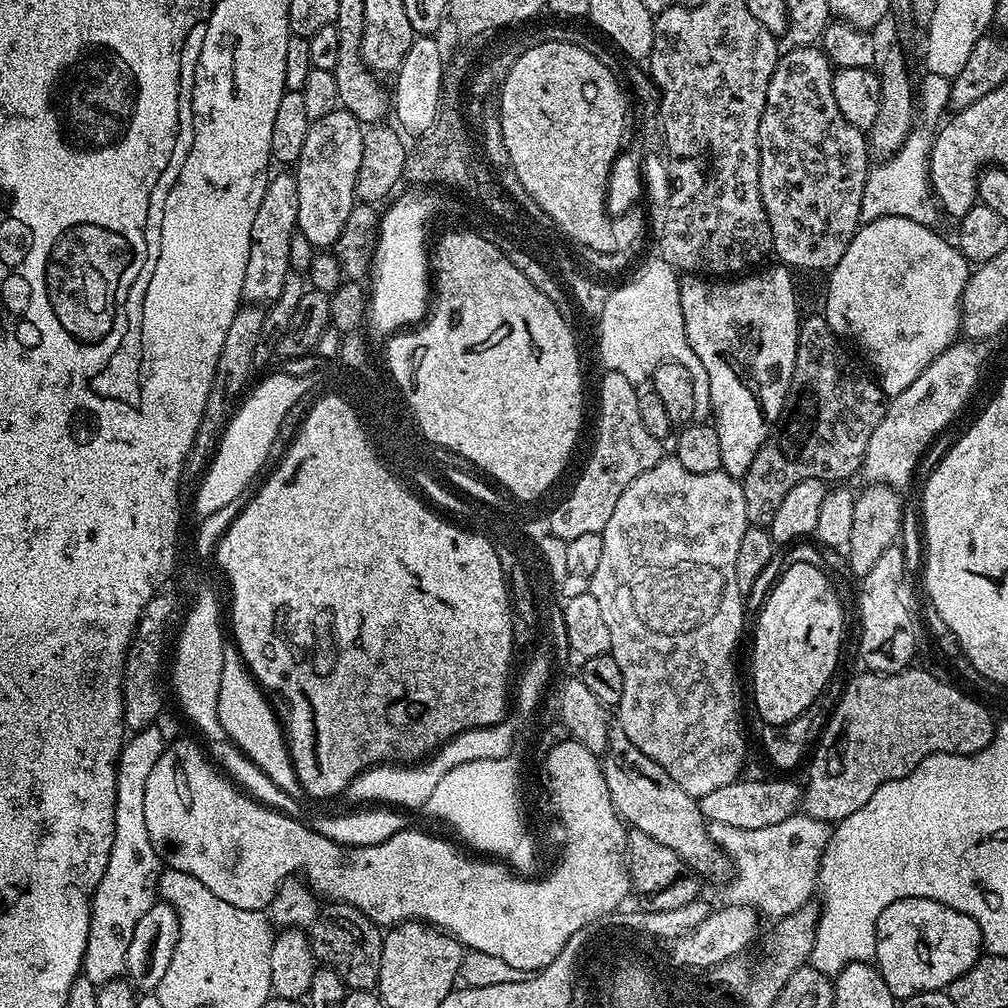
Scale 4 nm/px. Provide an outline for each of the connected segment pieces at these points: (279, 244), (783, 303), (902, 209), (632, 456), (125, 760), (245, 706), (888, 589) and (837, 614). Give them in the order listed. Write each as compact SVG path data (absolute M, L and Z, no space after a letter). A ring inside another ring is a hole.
M273 175L268 182L266 194L262 194L262 206L254 214L254 226L250 230L250 258L246 262L246 278L242 282L242 297L245 301L263 305L284 292L288 284L290 242L297 235L298 190L295 175Z
M765 267L739 278L705 278L700 274L679 277L684 329L694 354L702 358L706 374L710 374L710 394L706 400L712 405L712 420L722 450L720 466L728 475L737 478L743 478L746 470L750 470L750 462L754 462L758 450L762 450L772 435L774 425L784 413L784 402L794 374L802 312L796 309L793 273L787 267L775 267Z
M913 127L906 142L896 153L871 169L866 178L866 190L862 190L861 221L867 222L897 216L910 218L919 224L935 225L938 204L930 187L928 157L932 154L933 129Z
M605 371L603 375L598 384L603 399L598 406L600 417L596 420L596 441L592 444L592 453L570 491L546 517L549 533L564 541L579 538L582 534L603 533L606 522L610 522L610 514L614 514L614 506L618 506L618 498L622 498L622 490L626 490L638 474L646 474L650 466L666 456L665 445L654 438L654 434L649 434L642 422L637 385L617 372Z
M153 726L131 733L124 741L120 762L116 765L114 838L106 870L92 891L90 930L82 969L82 975L97 986L125 975L126 950L130 950L134 926L138 926L138 918L142 918L142 914L146 914L158 900L162 861L146 831L146 782L150 779L150 770L154 770L154 762L162 758L166 747L166 739L158 729Z
M225 643L224 648L225 662L222 665L221 686L218 691L218 718L225 728L225 734L252 759L254 766L258 766L262 774L266 774L266 778L270 778L270 782L274 782L274 786L278 786L278 790L286 790L286 794L303 801L306 793L292 761L292 753L288 751L286 733L275 708L263 687L256 683L256 677L240 656L240 649L235 643Z
M899 543L890 545L886 550L882 550L882 554L878 558L878 562L874 562L874 570L870 570L870 574L862 577L864 584L860 588L860 660L864 663L863 667L869 672L902 672L905 668L913 663L912 655L916 652L916 620L912 617L912 608L908 605L908 600L904 597L904 552L900 549Z
M816 564L790 565L765 598L764 609L756 620L756 637L752 640L752 700L765 725L789 724L813 707L811 704L836 672L843 640L844 608L827 574Z

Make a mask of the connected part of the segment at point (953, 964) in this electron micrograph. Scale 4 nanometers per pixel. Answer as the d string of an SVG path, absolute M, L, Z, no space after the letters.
M911 896L898 902L890 902L882 910L882 918L876 923L876 954L874 963L893 996L907 998L919 992L938 992L947 989L951 980L956 980L966 970L976 965L984 948L984 935L978 930L978 922L937 900Z

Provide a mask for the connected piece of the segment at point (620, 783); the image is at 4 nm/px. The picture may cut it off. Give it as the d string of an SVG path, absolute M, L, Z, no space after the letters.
M618 726L609 727L608 749L602 754L602 767L616 811L635 831L654 838L654 842L662 842L662 846L670 846L670 850L674 850L674 854L678 854L685 865L701 877L704 875L716 880L727 872L729 875L730 861L723 848L712 840L697 797L686 794L686 790L682 790L682 786L678 786L678 782L674 782L674 778L670 778L670 774L666 774L662 766L658 766L658 762L646 758L646 754L642 754L642 750L638 750L638 746L634 746L634 742L630 742L630 738L626 738L626 734Z

